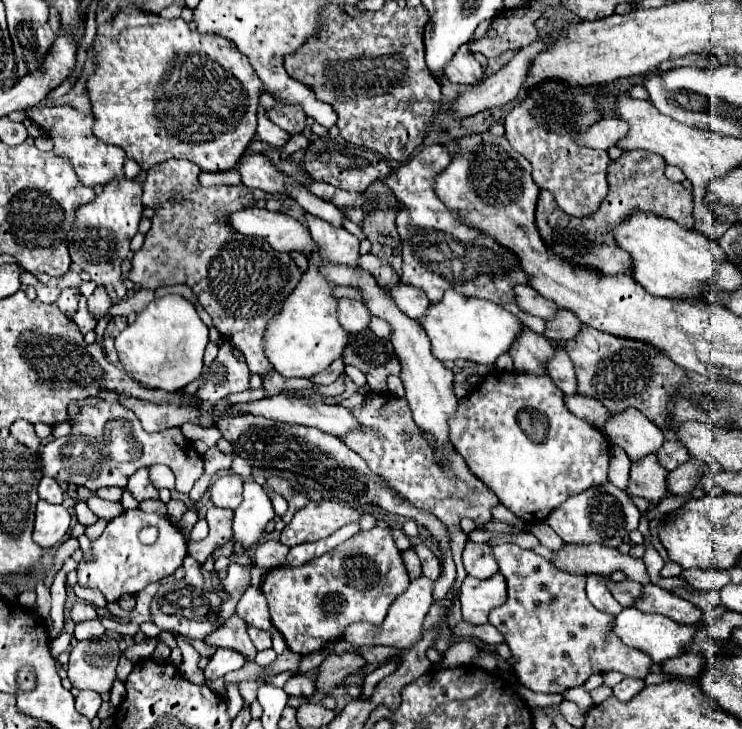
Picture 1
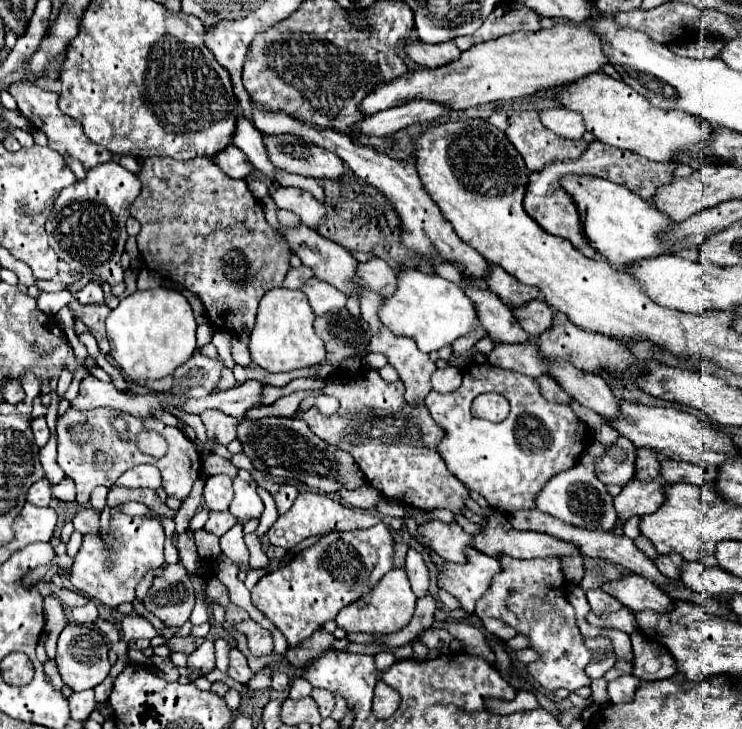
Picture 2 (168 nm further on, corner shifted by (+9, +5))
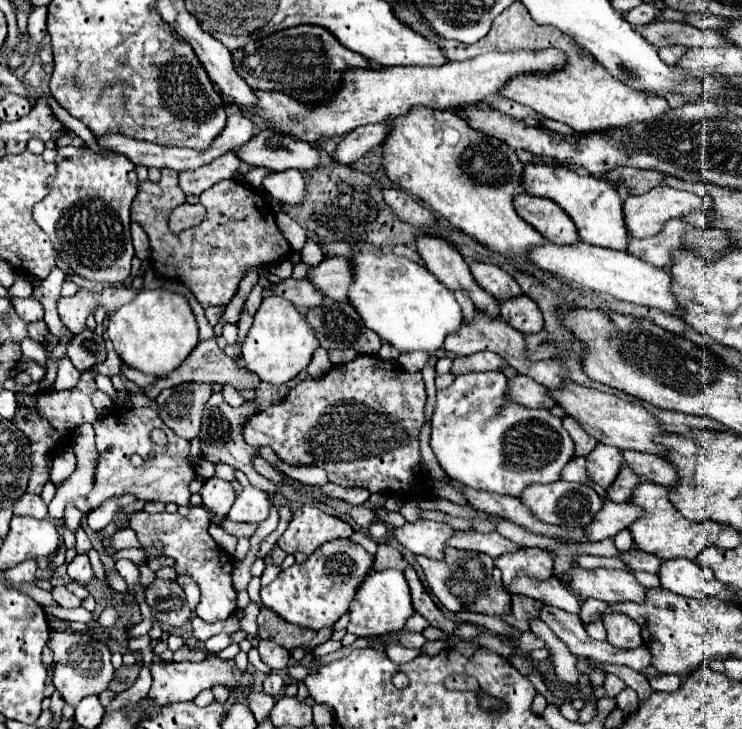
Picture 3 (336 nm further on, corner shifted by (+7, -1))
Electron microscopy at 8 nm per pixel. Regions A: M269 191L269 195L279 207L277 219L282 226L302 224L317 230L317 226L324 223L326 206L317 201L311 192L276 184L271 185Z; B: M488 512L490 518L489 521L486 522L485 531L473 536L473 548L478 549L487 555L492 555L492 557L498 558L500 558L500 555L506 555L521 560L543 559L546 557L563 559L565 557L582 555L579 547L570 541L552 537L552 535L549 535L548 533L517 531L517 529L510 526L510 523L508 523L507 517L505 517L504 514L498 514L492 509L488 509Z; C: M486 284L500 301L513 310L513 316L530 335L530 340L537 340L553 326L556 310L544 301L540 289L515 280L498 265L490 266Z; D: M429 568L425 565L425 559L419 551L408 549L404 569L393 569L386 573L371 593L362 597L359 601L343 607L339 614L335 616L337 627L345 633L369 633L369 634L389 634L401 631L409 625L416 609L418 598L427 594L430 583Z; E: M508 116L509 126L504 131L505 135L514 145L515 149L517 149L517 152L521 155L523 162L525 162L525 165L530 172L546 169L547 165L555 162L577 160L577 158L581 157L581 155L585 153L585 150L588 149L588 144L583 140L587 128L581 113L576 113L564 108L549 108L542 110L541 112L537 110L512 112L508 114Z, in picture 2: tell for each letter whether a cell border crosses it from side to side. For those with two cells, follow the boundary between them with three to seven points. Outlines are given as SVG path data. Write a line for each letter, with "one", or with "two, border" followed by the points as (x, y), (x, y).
A: two, border (278, 209), (281, 208), (294, 212), (299, 217), (300, 223)
B: one
C: two, border (541, 297), (534, 298), (512, 309)
D: two, border (404, 569), (410, 588), (418, 597)
E: two, border (540, 112), (540, 120), (553, 132), (570, 140), (582, 140)

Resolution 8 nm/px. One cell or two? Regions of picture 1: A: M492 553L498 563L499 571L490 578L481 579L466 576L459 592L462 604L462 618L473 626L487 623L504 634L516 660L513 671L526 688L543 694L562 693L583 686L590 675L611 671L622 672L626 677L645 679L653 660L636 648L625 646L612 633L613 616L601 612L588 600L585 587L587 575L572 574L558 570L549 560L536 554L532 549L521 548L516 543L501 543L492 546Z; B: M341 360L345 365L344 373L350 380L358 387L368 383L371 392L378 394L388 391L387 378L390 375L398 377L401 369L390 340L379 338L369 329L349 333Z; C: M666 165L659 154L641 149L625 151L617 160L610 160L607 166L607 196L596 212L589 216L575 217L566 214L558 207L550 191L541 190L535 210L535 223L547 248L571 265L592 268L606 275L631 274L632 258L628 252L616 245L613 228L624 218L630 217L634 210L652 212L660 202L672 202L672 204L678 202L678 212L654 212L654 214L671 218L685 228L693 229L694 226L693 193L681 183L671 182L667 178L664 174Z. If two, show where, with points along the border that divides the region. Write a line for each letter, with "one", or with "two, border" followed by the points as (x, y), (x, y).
A: two, border (499, 570), (506, 583), (506, 599), (502, 605), (495, 607), (488, 614), (489, 622)
B: two, border (345, 365), (351, 363), (357, 367), (364, 374), (367, 382)
C: one

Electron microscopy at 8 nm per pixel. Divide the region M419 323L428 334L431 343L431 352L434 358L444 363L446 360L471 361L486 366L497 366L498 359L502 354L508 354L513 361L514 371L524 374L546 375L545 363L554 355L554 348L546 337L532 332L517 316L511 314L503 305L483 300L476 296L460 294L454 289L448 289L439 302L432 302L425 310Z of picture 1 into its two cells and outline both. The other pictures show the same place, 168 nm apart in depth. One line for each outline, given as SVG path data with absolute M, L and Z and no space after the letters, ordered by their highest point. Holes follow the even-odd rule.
M448 289L439 302L430 301L419 323L430 338L434 358L443 363L459 358L486 366L497 366L499 357L508 353L514 339L525 328L525 324L503 305L460 294L454 289Z
M525 327L507 354L512 358L515 372L546 375L545 363L554 355L554 348L546 337Z

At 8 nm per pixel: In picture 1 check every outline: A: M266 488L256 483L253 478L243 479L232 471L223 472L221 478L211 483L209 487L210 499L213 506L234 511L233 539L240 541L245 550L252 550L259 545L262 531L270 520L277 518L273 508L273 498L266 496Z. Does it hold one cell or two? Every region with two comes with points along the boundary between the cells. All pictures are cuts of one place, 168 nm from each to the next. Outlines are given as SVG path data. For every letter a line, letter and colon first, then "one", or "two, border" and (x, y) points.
A: two, border (244, 480), (242, 482), (242, 500), (232, 510)

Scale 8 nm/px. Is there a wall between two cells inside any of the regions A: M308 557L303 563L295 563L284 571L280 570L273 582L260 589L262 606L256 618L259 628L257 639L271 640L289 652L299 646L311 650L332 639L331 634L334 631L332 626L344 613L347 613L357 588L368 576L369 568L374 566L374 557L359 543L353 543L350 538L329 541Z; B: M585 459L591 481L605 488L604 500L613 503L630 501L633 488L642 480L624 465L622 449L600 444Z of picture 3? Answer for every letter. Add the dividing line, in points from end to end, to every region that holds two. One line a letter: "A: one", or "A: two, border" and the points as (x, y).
A: two, border (262, 606), (274, 610), (286, 621), (309, 629), (331, 626)
B: two, border (623, 464), (611, 484), (605, 488)

